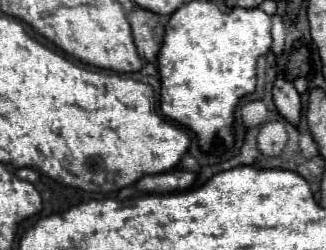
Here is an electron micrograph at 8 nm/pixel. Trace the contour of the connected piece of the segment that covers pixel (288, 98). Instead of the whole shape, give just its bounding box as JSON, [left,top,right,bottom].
[273,74,301,126]

